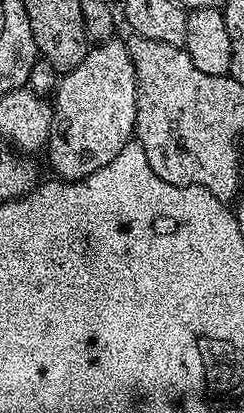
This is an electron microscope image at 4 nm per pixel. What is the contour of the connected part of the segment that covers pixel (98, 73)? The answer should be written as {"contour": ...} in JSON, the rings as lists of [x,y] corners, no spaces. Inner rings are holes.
{"contour":[[[111,40],[101,44],[94,44],[87,49],[84,60],[76,64],[76,68],[65,71],[59,77],[58,89],[52,95],[54,107],[54,126],[50,129],[50,166],[55,170],[59,179],[67,182],[77,182],[80,178],[92,176],[104,164],[116,160],[120,152],[135,137],[136,124],[136,68],[132,64],[132,56],[128,48],[121,41]]]}

